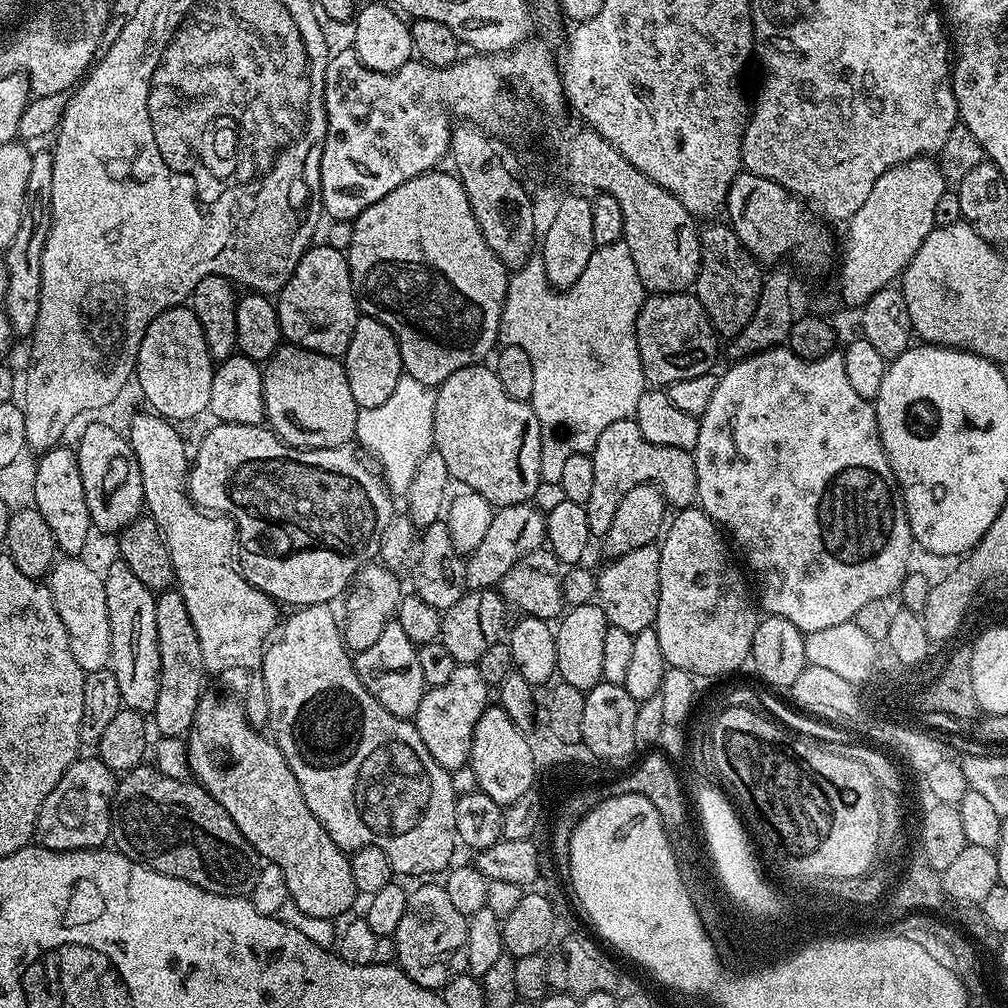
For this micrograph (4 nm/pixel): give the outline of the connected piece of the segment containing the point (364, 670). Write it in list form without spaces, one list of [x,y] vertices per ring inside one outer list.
[[[389,622],[374,646],[355,653],[354,656],[356,673],[362,686],[366,686],[374,699],[395,716],[415,717],[426,691],[417,649],[417,645],[406,638],[406,630],[402,630],[400,624]]]

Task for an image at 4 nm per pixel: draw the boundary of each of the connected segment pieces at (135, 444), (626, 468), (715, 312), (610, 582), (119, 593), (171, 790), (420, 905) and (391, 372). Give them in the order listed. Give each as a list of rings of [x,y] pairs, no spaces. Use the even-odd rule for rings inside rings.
[[[144,410],[141,416],[134,417],[132,425],[126,428],[128,443],[138,458],[138,470],[142,470],[146,512],[159,526],[170,550],[170,558],[176,571],[174,584],[186,602],[186,610],[190,610],[190,622],[194,622],[198,646],[202,646],[205,669],[212,673],[232,672],[235,668],[241,668],[244,672],[256,674],[260,670],[260,661],[264,659],[265,647],[278,628],[278,604],[272,597],[244,579],[234,555],[238,548],[236,523],[226,515],[209,514],[192,503],[192,497],[186,491],[190,460],[189,457],[184,457],[184,440],[176,433],[176,428],[177,425],[173,421],[148,410]]]
[[[635,419],[606,426],[590,455],[594,466],[594,486],[590,490],[590,498],[584,503],[584,509],[593,537],[603,537],[618,510],[618,502],[622,502],[624,495],[634,490],[636,484],[656,485],[665,501],[671,507],[673,504],[673,509],[676,510],[689,507],[696,500],[698,474],[695,455],[674,446],[658,446],[654,442],[646,442]]]
[[[716,222],[705,223],[708,225],[705,228],[703,225],[699,229],[700,269],[696,275],[694,294],[702,302],[702,306],[710,318],[710,322],[716,328],[717,333],[721,337],[735,338],[742,330],[742,326],[746,326],[746,322],[750,322],[750,314],[754,314],[754,306],[758,306],[762,283],[762,268],[756,257],[746,250],[746,246],[738,238],[738,234],[734,234],[732,227],[724,222],[721,222],[721,224],[712,223]]]
[[[647,544],[638,546],[638,550],[630,550],[626,554],[609,559],[609,564],[601,572],[599,570],[596,576],[596,596],[611,627],[635,634],[655,625],[660,593],[659,561],[659,547],[656,544]]]
[[[113,559],[108,569],[103,569],[106,590],[106,610],[110,614],[111,670],[118,678],[120,703],[135,712],[151,714],[158,702],[160,659],[158,658],[158,626],[154,626],[156,596],[137,578],[122,559]]]
[[[141,766],[127,773],[117,783],[112,802],[112,835],[115,851],[137,860],[170,878],[182,878],[194,886],[219,896],[247,897],[258,882],[262,857],[255,846],[234,826],[230,814],[199,783],[191,779],[175,780],[163,776],[152,766]]]
[[[424,882],[421,888],[408,892],[406,910],[402,910],[402,922],[398,922],[395,934],[395,963],[420,988],[443,990],[454,978],[468,972],[466,962],[466,934],[468,917],[458,914],[450,903],[450,897],[439,883]]]
[[[361,315],[357,319],[350,346],[344,351],[342,363],[346,378],[350,378],[350,391],[354,394],[354,402],[359,408],[382,406],[382,402],[390,398],[394,386],[398,386],[398,378],[404,372],[396,335],[373,316]]]

